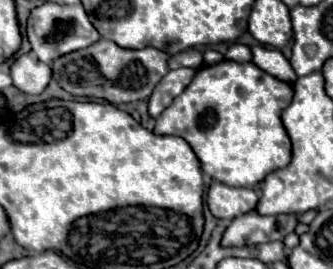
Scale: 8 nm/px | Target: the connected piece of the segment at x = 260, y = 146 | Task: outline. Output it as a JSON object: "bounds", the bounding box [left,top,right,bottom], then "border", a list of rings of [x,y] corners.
{"bounds":[155,60,293,188],"border":[[[221,60],[217,64],[207,64],[199,68],[191,84],[171,102],[169,108],[155,120],[155,134],[181,136],[197,154],[201,168],[213,180],[227,186],[247,186],[253,188],[265,180],[267,174],[285,168],[291,162],[291,140],[281,122],[281,112],[291,104],[293,84],[283,82],[253,62],[233,62]]]}

